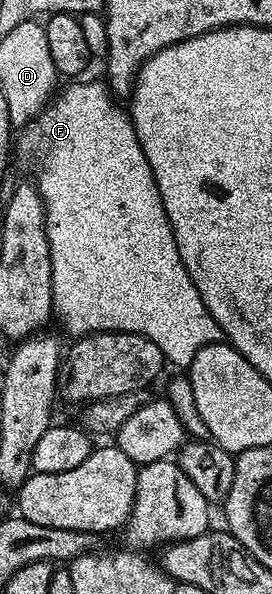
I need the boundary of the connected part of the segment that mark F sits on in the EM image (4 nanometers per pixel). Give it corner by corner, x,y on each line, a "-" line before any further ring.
72,80
69,81
68,87
64,91
57,93
55,97
51,99
35,118
32,119
26,126
23,127
22,133
19,135
18,146
25,150
30,157
36,161
36,179
34,179
34,185
37,190
40,191
42,200
44,201
44,219
46,220
46,236
48,237
48,243
50,244
50,272
52,273
52,309
54,311
55,321
60,321
64,325
64,330
71,336
83,336
85,334
101,334
102,332
130,332
131,334
137,334
138,336
146,336
146,340
154,340
154,344
158,344
158,348
164,353
165,359
169,363
172,362
178,366
176,368
186,368
194,360
194,356
198,356
198,352
202,348
206,348
206,344
214,344
221,341
222,335
220,332
220,326
214,320
214,316
210,316
210,312
206,312
206,304
202,304
202,296
198,296
198,288
194,288
194,280
190,280
190,272
186,272
186,264
182,264
182,256
178,256
178,244
174,240
174,232
172,231
172,225
170,220
166,216
166,208
162,204
162,196
158,192
158,184
154,180
154,172
150,172
150,164
146,160
146,152
142,152
142,144
138,140
136,130
132,126
131,117
119,106
117,99
114,97
111,90
103,81
100,82
84,82
85,80

